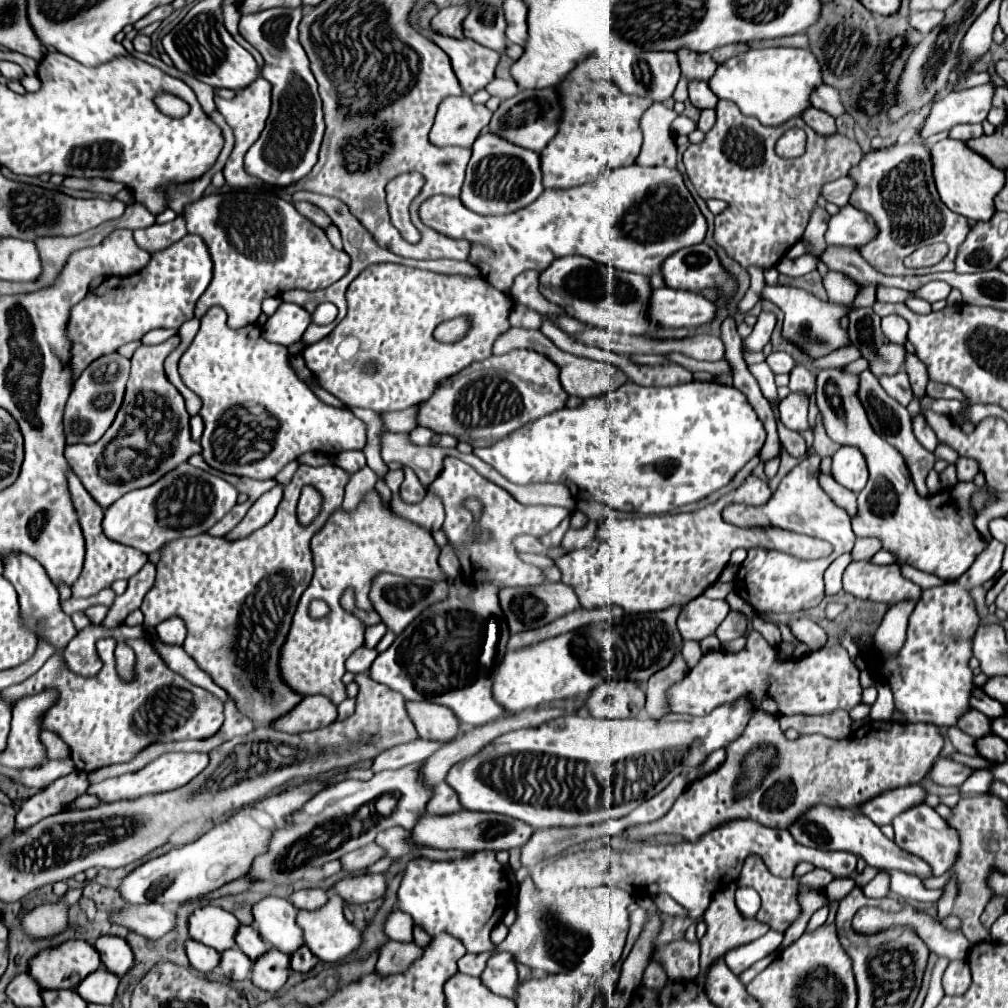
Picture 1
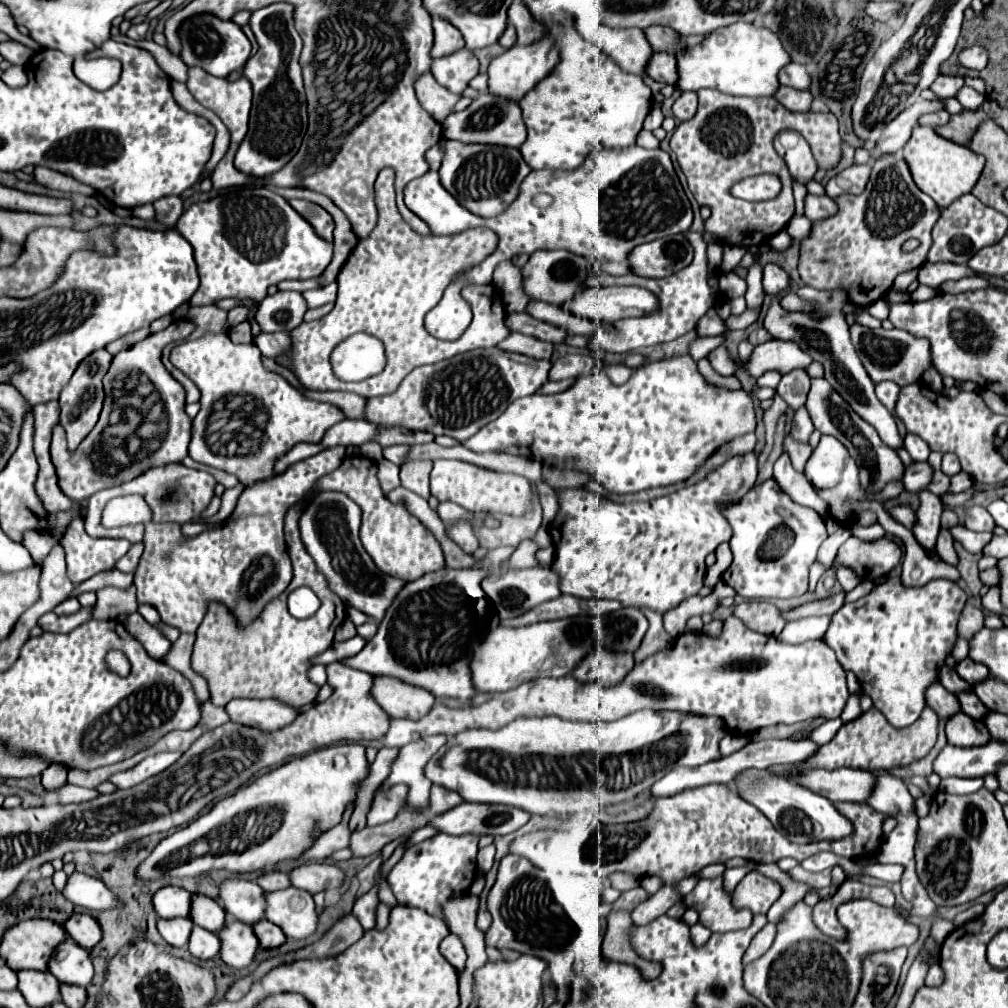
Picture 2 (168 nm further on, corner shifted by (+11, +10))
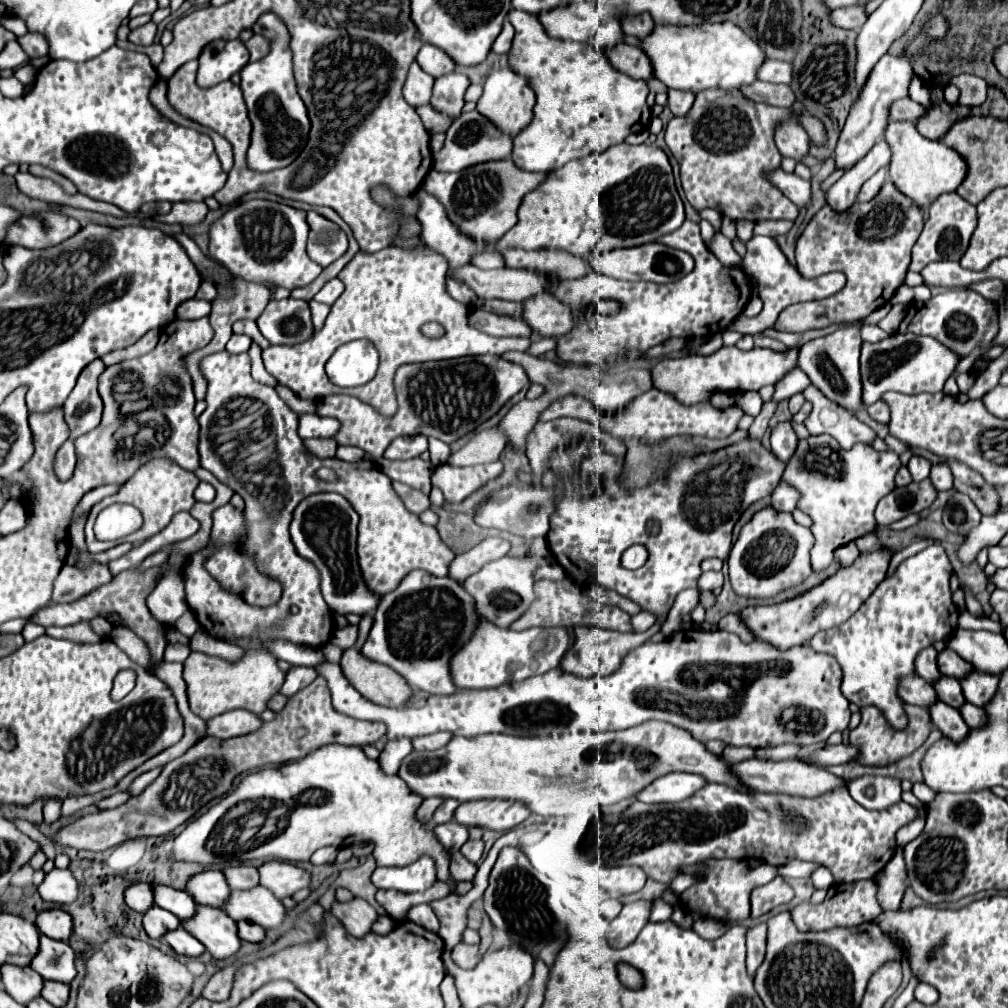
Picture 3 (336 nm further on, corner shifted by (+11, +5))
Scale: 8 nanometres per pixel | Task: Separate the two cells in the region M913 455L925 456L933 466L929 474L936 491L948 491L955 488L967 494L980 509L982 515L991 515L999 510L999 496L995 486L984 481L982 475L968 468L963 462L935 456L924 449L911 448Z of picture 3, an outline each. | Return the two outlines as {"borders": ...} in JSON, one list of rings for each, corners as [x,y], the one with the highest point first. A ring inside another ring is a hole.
{"borders":[[[[911,448],[911,451],[913,455],[925,456],[925,459],[932,465],[938,463],[949,464],[956,491],[967,494],[980,509],[982,515],[997,513],[1000,506],[998,493],[995,486],[991,486],[984,481],[982,475],[968,468],[963,462],[944,459],[944,457],[935,456],[935,453],[930,453],[924,449]]],[[[938,463],[931,467],[929,478],[936,491],[948,491],[954,488],[953,474],[949,464]]]]}

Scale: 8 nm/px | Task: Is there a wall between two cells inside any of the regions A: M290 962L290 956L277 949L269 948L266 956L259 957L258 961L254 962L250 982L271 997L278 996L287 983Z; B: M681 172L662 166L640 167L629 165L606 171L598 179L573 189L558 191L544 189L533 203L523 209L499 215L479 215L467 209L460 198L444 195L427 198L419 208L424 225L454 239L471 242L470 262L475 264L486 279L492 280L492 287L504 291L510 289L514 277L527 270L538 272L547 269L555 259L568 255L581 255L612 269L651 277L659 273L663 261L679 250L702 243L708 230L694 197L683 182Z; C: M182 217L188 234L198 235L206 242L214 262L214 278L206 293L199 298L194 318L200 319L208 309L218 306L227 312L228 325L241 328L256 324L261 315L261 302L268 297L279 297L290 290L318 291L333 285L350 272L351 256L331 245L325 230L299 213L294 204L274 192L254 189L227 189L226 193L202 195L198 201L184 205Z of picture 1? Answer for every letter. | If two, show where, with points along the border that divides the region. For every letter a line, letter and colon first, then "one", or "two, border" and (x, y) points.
A: one
B: one
C: one

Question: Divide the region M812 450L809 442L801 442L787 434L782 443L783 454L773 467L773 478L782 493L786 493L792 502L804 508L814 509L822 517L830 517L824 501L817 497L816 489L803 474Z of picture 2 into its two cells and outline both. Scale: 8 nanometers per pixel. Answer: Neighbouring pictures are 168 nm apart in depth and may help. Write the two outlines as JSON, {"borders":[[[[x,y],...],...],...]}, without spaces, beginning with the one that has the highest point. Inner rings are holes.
{"borders":[[[[789,434],[784,437],[782,451],[783,454],[788,454],[789,462],[795,471],[804,472],[805,463],[809,459],[809,455],[812,454],[812,450],[809,442],[793,439]]],[[[782,454],[776,460],[774,469],[774,481],[776,485],[786,493],[792,502],[803,506],[804,508],[811,508],[820,513],[822,517],[830,517],[825,506],[824,501],[817,497],[816,489],[807,481],[803,472],[795,471],[789,462],[788,454]]]]}

